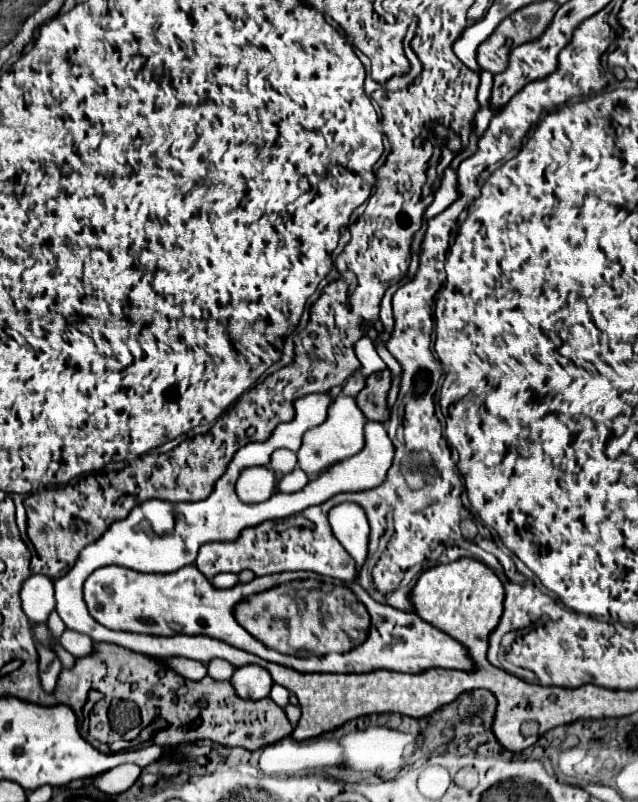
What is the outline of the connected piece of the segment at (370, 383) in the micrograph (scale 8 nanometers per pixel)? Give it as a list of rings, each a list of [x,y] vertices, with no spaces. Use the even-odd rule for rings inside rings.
[[[389,369],[373,373],[365,379],[365,387],[355,397],[357,407],[369,421],[387,421],[387,391],[389,391]]]

